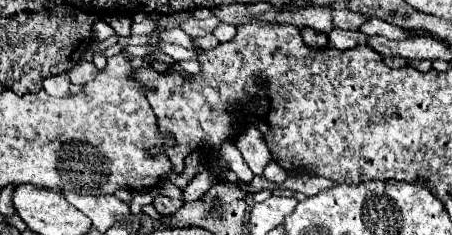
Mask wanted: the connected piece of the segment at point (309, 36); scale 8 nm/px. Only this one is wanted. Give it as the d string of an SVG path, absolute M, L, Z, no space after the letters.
M309 28L307 30L301 30L301 36L303 36L305 44L311 46L311 48L325 48L325 46L329 46L327 36L323 36L323 34L315 32L315 30L309 30Z

